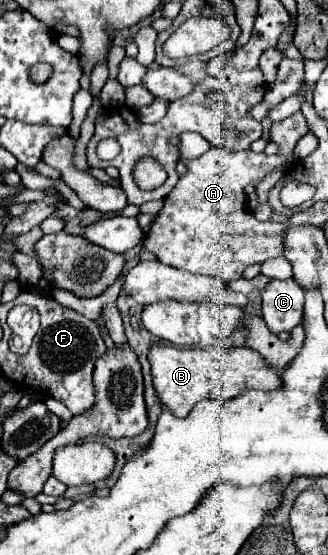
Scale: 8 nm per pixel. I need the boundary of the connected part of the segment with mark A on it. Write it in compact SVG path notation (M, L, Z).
M296 112L290 118L274 122L271 126L270 135L280 146L280 154L276 156L212 148L200 158L182 160L188 170L166 196L164 208L156 216L143 241L143 247L150 250L162 264L212 276L222 282L240 278L242 272L252 264L264 264L270 258L282 256L286 224L258 222L246 208L244 186L254 186L268 172L280 168L286 158L290 158L298 138L302 138L306 132L308 124L304 114Z

